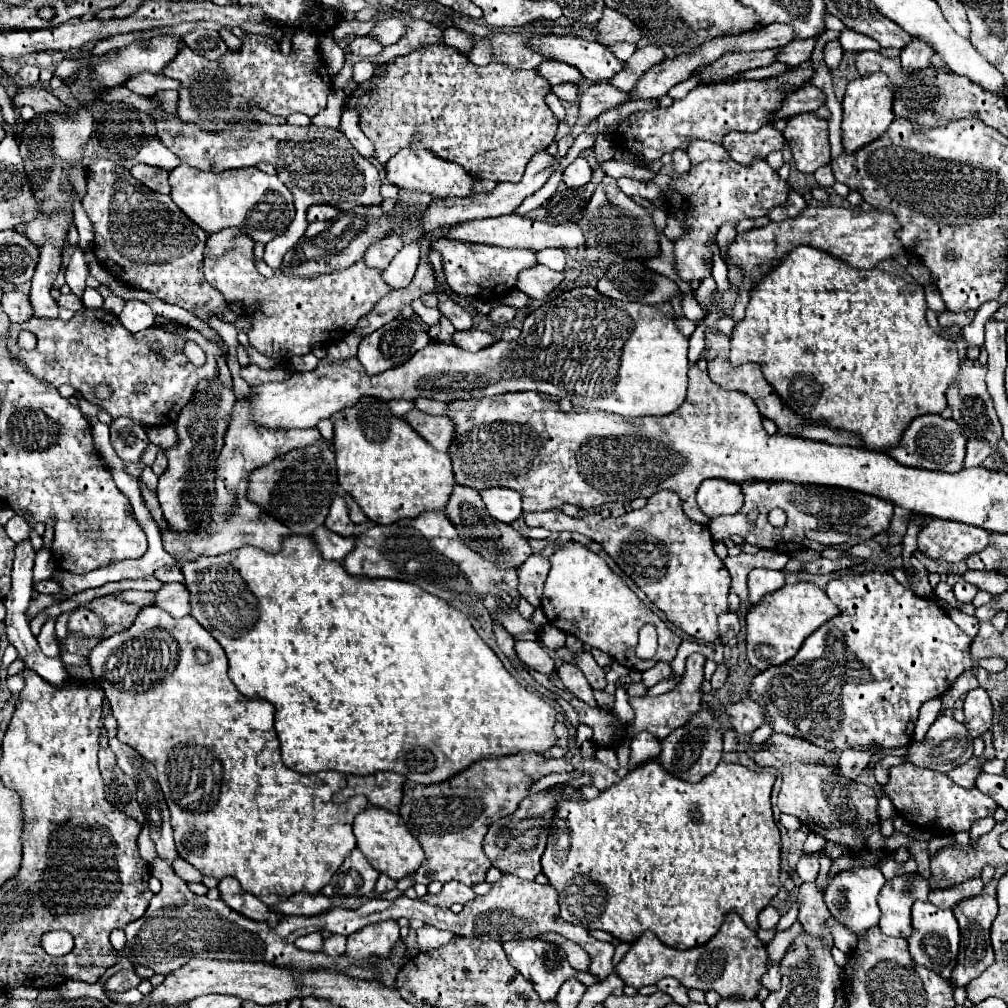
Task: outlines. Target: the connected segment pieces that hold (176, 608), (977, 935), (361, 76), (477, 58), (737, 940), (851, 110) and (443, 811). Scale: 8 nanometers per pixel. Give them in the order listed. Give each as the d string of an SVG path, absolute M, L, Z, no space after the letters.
M166 583L156 593L156 605L166 609L170 615L186 617L190 615L190 591L184 583Z
M978 895L972 899L964 899L952 911L954 911L954 917L960 925L960 951L958 951L956 967L954 967L950 979L954 985L966 987L972 979L982 975L994 963L994 951L992 951L992 943L990 943L990 927L998 915L998 905L996 905L994 897Z
M346 53L346 63L352 63L352 73L354 73L356 83L368 81L370 75L374 73L374 65L370 61L352 61L350 53Z
M480 41L474 47L474 51L470 53L470 61L474 65L488 65L492 61L492 49L490 49L490 45L486 41Z
M730 913L726 915L720 931L706 945L700 945L696 949L672 949L660 943L654 933L644 933L630 945L630 951L614 969L626 985L632 985L636 989L640 989L642 985L654 985L664 977L674 977L686 989L714 989L722 997L742 995L746 999L752 999L760 991L760 977L768 971L768 965L766 947L760 943L756 933L750 931L736 913Z
M866 75L848 83L844 101L842 101L844 117L842 117L842 145L846 153L856 153L864 145L872 143L880 135L886 133L890 123L894 121L892 113L892 87L886 75Z
M518 753L500 759L484 759L438 785L404 783L400 817L410 833L422 845L426 859L412 875L414 883L460 881L464 885L480 883L490 869L490 859L482 851L482 839L488 825L516 811L520 801L528 797L528 789L550 773L572 773L574 767L566 759L546 759L540 753Z

